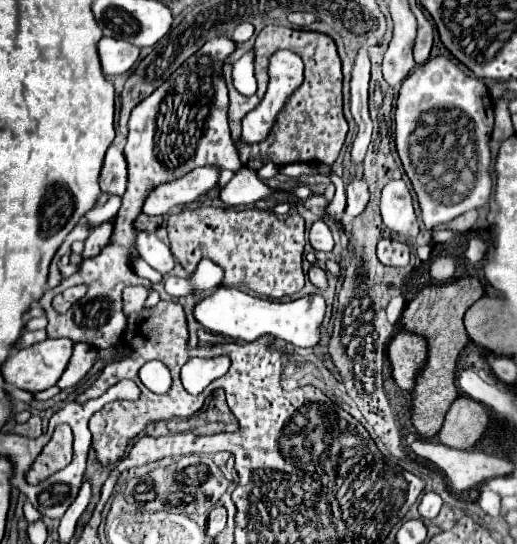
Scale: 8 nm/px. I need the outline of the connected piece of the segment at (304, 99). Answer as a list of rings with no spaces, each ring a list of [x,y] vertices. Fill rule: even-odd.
[[[265,26],[257,38],[255,38],[255,78],[257,78],[257,92],[253,96],[243,96],[235,90],[231,80],[231,64],[223,64],[223,76],[227,80],[229,88],[229,126],[231,136],[241,136],[241,118],[245,112],[255,108],[255,104],[261,102],[261,96],[267,88],[267,64],[269,56],[277,52],[279,48],[287,48],[301,56],[305,64],[305,80],[302,85],[289,98],[284,112],[273,124],[269,136],[263,142],[257,144],[245,144],[237,142],[241,164],[247,168],[258,171],[265,162],[273,162],[277,166],[283,166],[294,162],[323,162],[333,165],[339,156],[339,150],[347,136],[347,120],[343,116],[343,98],[341,98],[341,60],[335,48],[335,42],[319,32],[309,30],[293,30],[285,26]]]

